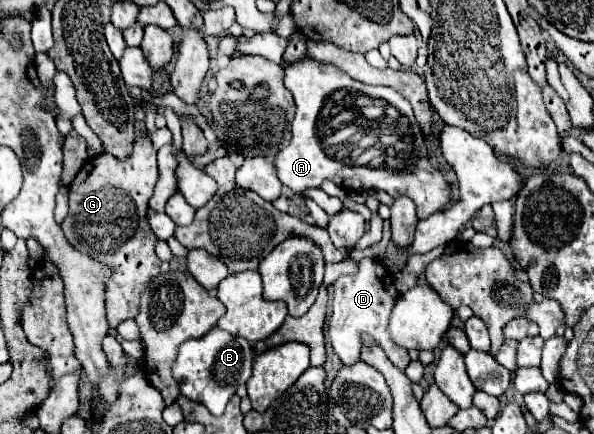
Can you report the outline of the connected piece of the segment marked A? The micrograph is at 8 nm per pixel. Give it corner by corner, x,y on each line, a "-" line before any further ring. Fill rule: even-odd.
258,33
254,37
238,37
238,51
240,53
248,53
248,55
262,55
278,65
284,67
284,85
286,89
294,95
294,103
296,103
296,117
292,123
292,141
286,149
280,151
280,155
276,155
276,169
278,169
278,177
284,185
288,185
294,193
302,193
306,189
314,189
320,187
326,179
334,181
338,187
346,189
346,191
370,191
370,189
382,189
386,193
390,193
392,197
410,197
416,207
418,207
418,219
426,219
432,213
444,209
450,199
452,199
452,191
448,181
444,179
444,175
430,163
428,151
426,151
426,141
424,135
414,119
412,113
412,105
400,97
398,91
388,89
388,87
376,87
376,85
366,85
360,83
356,79
352,79
348,73
344,73
342,69
334,67
334,65
326,65
326,63
318,63
314,59
304,59
299,63
284,63
282,55
286,49
288,41
284,37
278,37
274,33
-
338,89
348,89
348,91
358,91
358,93
366,93
368,97
378,97
388,101
392,107
396,107
402,115
408,117
410,121
410,147
408,151
400,153
400,169
392,169
392,167
358,167
358,165
346,165
344,161
332,159
330,155
326,155
326,151
322,149
320,137
318,137
318,117
320,111
324,107
324,101

